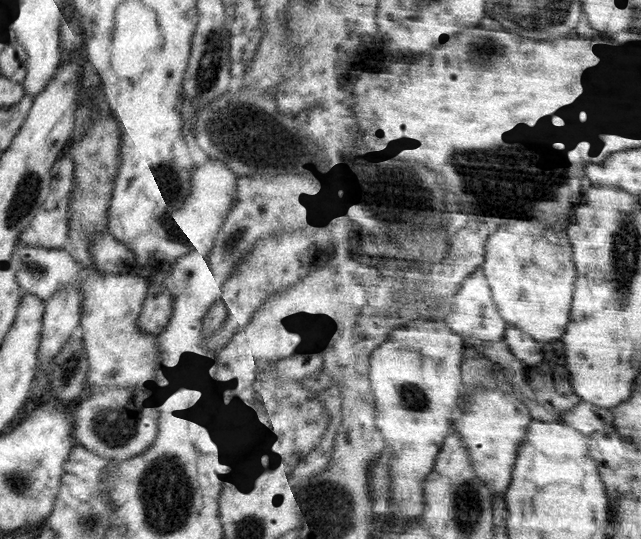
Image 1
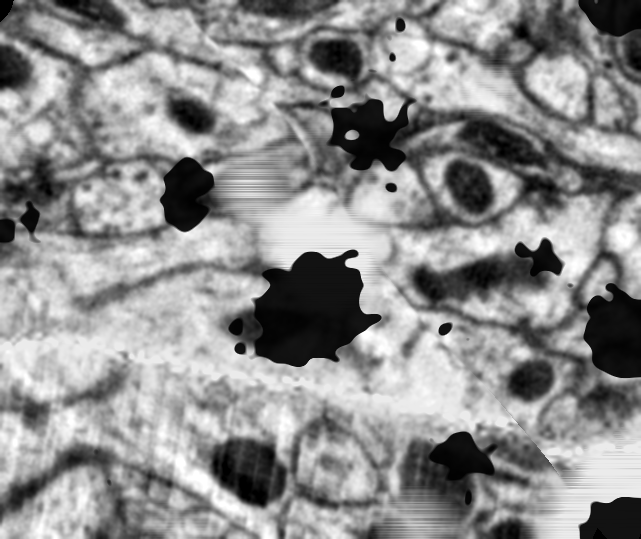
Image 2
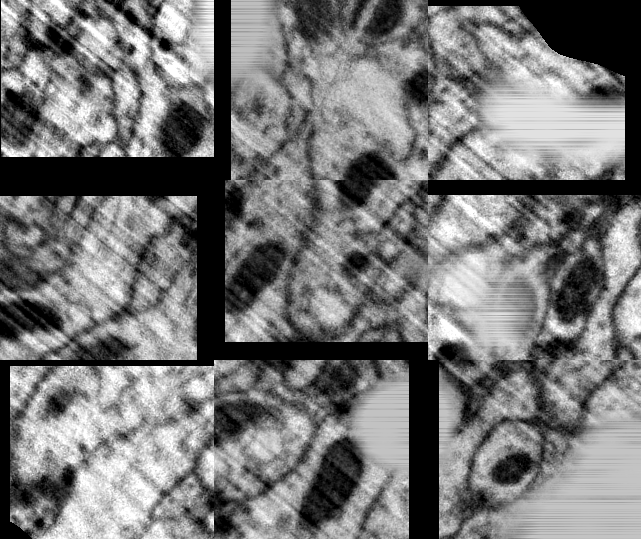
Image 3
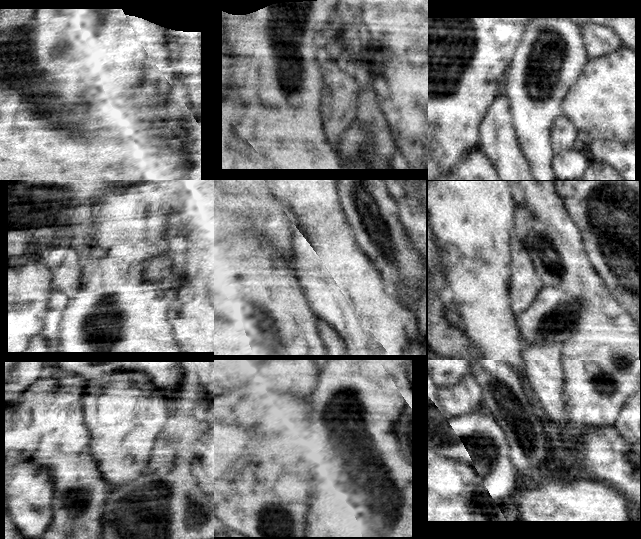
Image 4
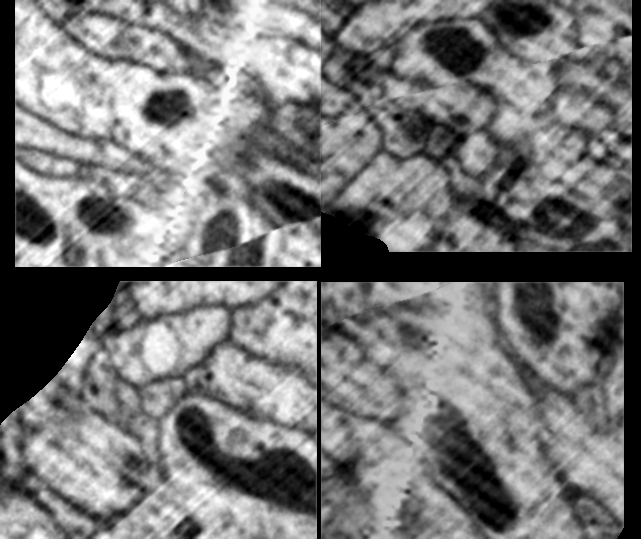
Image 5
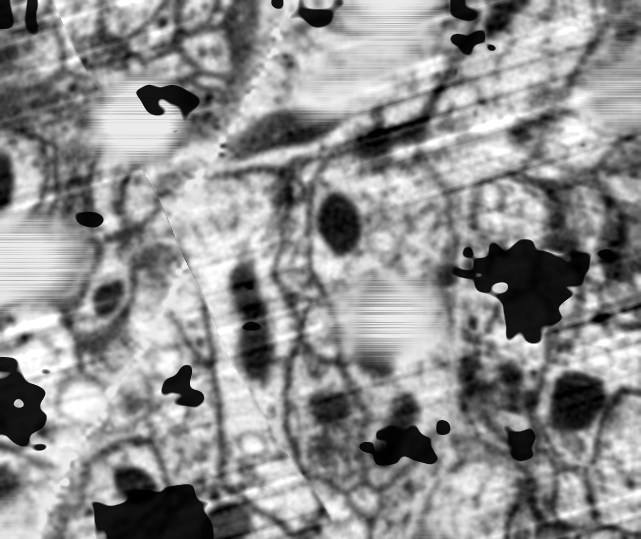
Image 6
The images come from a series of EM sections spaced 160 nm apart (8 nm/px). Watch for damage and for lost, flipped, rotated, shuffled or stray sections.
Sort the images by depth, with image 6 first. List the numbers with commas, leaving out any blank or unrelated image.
6, 5, 3, 2, 4, 1

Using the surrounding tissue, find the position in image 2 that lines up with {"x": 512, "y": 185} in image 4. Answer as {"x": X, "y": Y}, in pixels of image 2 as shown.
{"x": 180, "y": 51}

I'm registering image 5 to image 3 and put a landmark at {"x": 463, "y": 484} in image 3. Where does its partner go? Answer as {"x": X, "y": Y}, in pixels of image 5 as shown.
{"x": 297, "y": 101}

